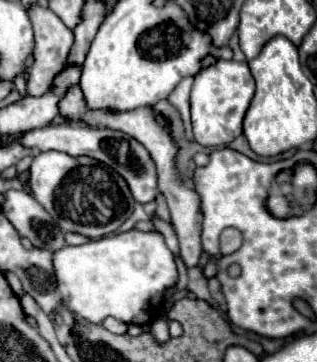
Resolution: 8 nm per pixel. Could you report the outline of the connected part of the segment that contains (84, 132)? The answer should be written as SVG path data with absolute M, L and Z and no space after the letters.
M48 124L44 128L24 132L16 142L20 146L28 148L28 150L34 150L34 152L58 150L58 152L66 152L70 156L96 158L96 160L108 164L112 170L120 172L120 176L124 176L124 180L132 188L134 200L140 202L140 204L152 202L158 194L156 166L152 164L152 158L148 156L148 150L138 140L134 140L132 136L128 136L124 132L110 130L110 128L90 128L90 126L82 126L82 124Z

